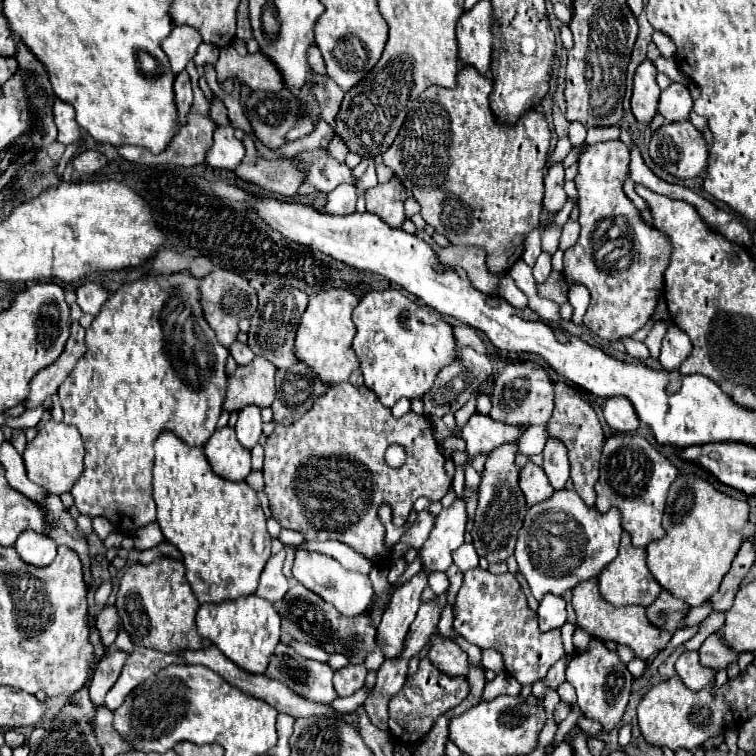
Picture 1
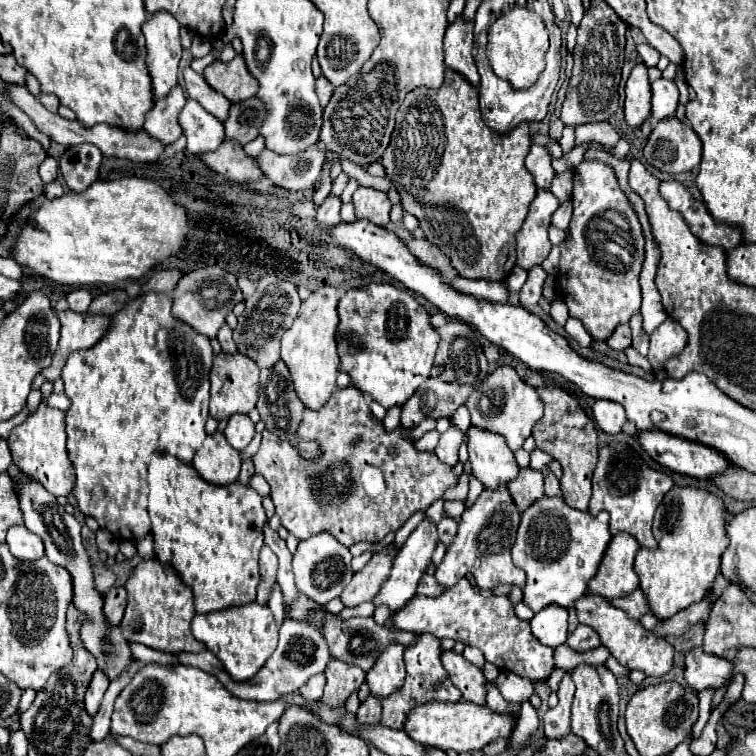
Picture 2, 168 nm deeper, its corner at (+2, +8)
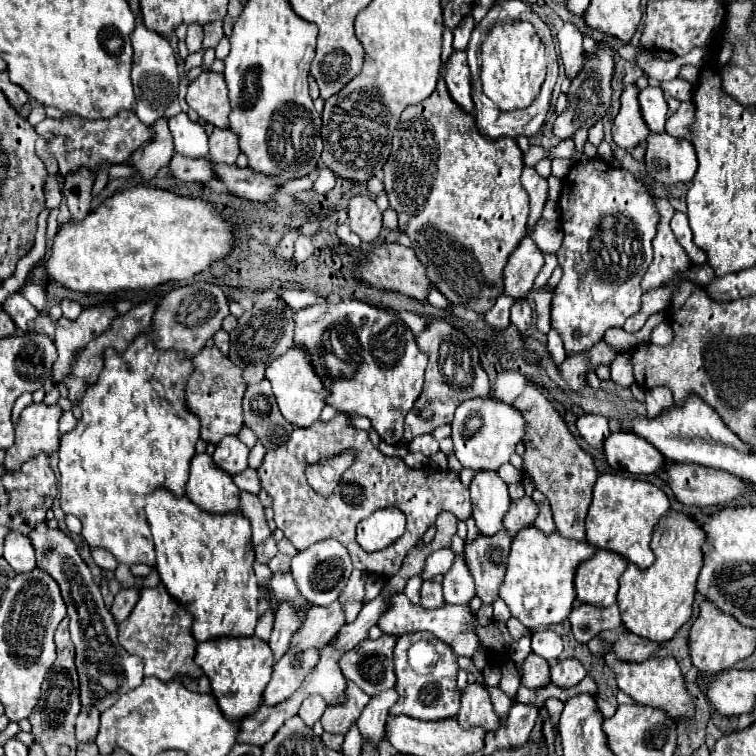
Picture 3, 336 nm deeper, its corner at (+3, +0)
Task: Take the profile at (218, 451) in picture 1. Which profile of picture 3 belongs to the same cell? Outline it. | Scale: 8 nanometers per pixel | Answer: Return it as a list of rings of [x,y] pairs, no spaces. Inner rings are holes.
[[[199,453],[191,461],[187,497],[209,513],[239,509],[239,489],[233,483],[233,475],[215,467],[215,461],[207,453]]]

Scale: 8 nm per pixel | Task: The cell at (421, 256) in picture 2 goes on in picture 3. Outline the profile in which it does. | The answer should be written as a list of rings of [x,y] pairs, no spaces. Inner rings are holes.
[[[383,243],[383,245],[377,245],[375,251],[371,253],[371,257],[363,263],[363,267],[357,267],[355,269],[355,275],[359,279],[363,279],[365,283],[373,285],[373,287],[401,291],[403,295],[415,297],[419,301],[425,301],[427,299],[427,291],[435,287],[431,283],[431,279],[427,279],[427,271],[423,271],[423,265],[419,263],[415,251],[411,251],[411,247],[403,247],[399,243]]]

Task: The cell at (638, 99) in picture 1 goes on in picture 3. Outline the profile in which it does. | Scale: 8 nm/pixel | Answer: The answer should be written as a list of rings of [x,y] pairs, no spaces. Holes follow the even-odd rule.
[[[635,83],[627,85],[621,95],[621,109],[613,121],[613,141],[623,149],[633,149],[649,135],[647,125],[639,115],[639,89]]]

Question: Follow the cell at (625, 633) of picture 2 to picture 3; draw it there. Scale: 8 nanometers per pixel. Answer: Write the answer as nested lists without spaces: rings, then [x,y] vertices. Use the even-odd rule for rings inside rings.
[[[607,655],[605,661],[617,675],[617,685],[621,691],[631,695],[637,703],[649,707],[661,707],[671,715],[671,719],[679,719],[681,715],[693,717],[693,701],[683,685],[681,669],[675,657],[651,657],[643,663],[627,663],[623,659],[615,659],[615,655]]]

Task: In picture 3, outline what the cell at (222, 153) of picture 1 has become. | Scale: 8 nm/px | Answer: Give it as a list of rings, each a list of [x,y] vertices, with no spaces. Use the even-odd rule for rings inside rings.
[[[187,113],[171,117],[169,129],[177,153],[185,157],[205,157],[209,153],[209,135],[205,133],[205,127],[197,121],[191,121]]]

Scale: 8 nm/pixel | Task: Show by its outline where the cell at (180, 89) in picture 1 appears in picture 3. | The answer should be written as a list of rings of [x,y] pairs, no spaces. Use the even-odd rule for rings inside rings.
[[[157,119],[151,125],[153,137],[151,143],[143,143],[143,147],[139,147],[139,151],[135,151],[131,155],[131,163],[133,167],[139,169],[141,179],[153,179],[157,169],[167,165],[175,153],[175,145],[171,143],[171,133],[167,131],[167,119]]]

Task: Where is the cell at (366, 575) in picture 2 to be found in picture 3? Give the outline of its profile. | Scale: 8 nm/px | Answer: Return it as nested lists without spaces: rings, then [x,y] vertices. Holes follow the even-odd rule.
[[[335,601],[327,607],[311,607],[303,627],[293,635],[291,643],[301,651],[309,647],[325,647],[345,625],[345,607]]]

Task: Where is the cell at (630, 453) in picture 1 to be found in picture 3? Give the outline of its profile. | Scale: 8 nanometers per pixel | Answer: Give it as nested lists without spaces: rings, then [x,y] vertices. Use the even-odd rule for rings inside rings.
[[[601,473],[595,489],[593,501],[587,513],[587,541],[599,549],[609,549],[623,555],[629,563],[635,563],[641,569],[653,565],[653,551],[649,547],[653,527],[659,517],[669,511],[669,497],[663,489],[649,481],[635,477]]]

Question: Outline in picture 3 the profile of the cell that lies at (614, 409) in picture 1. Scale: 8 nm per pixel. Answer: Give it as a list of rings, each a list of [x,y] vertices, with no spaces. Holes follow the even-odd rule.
[[[581,415],[577,419],[579,435],[595,449],[603,449],[607,435],[611,435],[609,419],[603,415]]]

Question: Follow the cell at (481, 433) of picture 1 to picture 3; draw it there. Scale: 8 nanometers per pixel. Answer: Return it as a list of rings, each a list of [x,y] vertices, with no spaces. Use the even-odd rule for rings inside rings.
[[[475,471],[471,481],[471,503],[477,529],[493,535],[503,529],[503,515],[511,505],[509,487],[497,471]]]

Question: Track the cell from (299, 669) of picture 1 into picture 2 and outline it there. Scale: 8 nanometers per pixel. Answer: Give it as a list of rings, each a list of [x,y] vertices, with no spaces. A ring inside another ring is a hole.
[[[320,673],[320,675],[312,677],[312,679],[308,679],[308,683],[304,683],[304,687],[300,689],[300,695],[302,695],[308,703],[316,703],[316,701],[320,701],[320,697],[322,697],[324,683],[326,683],[326,679],[324,679],[324,675]]]

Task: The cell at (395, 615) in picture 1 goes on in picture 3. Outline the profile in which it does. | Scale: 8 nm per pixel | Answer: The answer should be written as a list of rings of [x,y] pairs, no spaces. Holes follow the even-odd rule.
[[[395,687],[381,691],[379,695],[373,695],[367,707],[363,709],[363,715],[359,717],[359,731],[365,739],[371,739],[375,745],[383,739],[385,733],[385,721],[387,721],[387,711],[397,703],[397,691]]]

